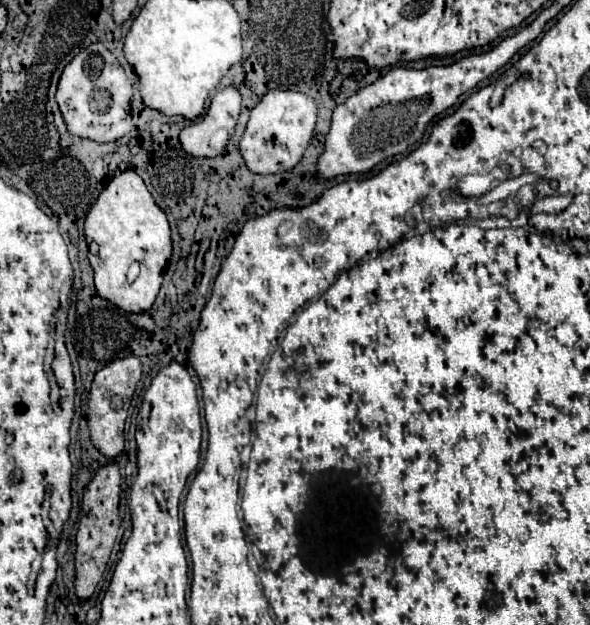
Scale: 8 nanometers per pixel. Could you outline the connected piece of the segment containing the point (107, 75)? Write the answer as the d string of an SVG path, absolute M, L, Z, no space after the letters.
M89 44L63 70L57 86L57 104L73 136L95 142L115 142L131 132L131 82L117 58L101 44Z

